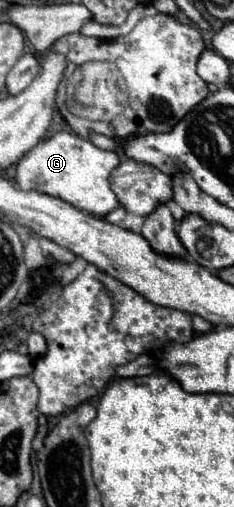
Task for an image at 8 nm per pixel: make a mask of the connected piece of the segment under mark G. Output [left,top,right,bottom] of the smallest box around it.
[17,131,121,217]

